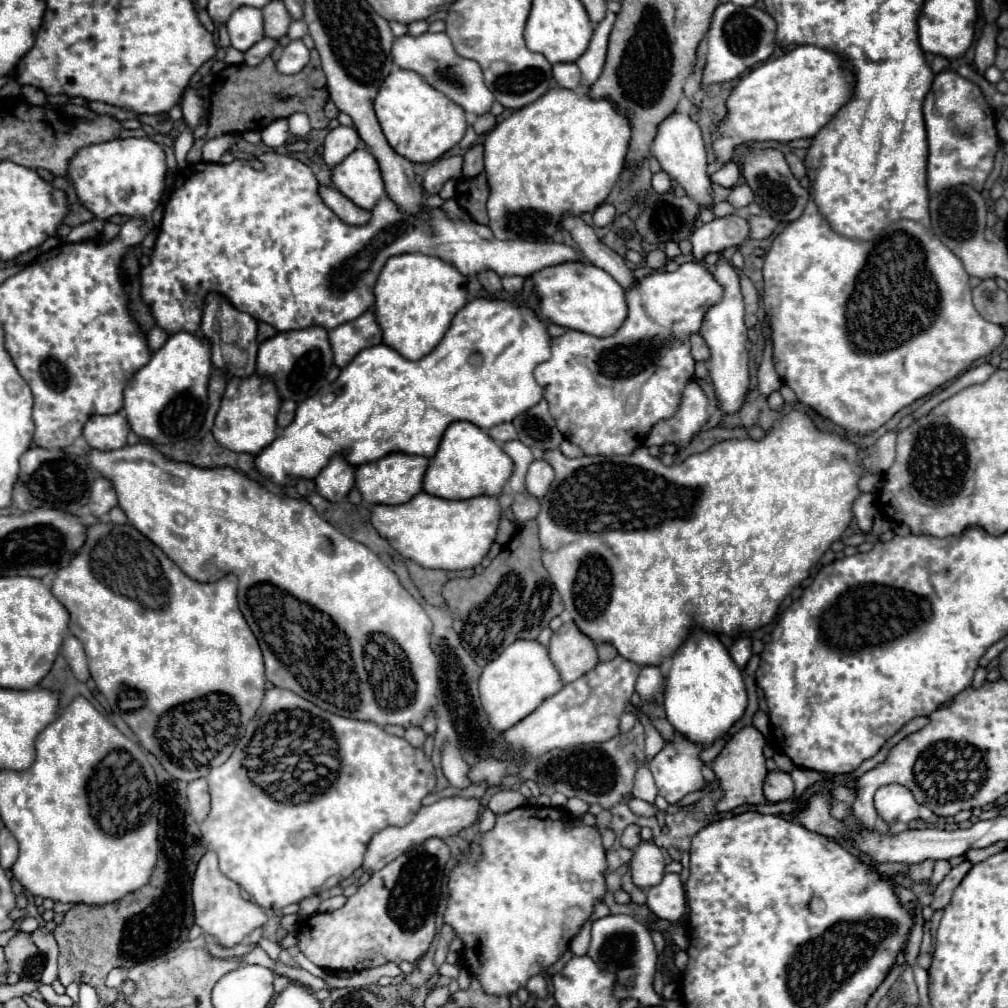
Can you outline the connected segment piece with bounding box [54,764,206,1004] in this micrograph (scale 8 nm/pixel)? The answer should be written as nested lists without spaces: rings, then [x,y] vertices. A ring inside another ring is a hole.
[[[156,764],[156,774],[160,782],[160,854],[150,884],[110,904],[74,904],[66,912],[64,922],[54,928],[54,936],[60,946],[58,980],[68,986],[84,972],[86,976],[82,982],[94,986],[102,996],[102,1002],[108,1004],[112,1000],[110,990],[106,988],[106,974],[112,968],[132,968],[140,962],[176,950],[188,938],[188,932],[194,924],[190,884],[194,870],[206,852],[206,844],[202,840],[198,822],[180,804],[176,780],[160,764]]]

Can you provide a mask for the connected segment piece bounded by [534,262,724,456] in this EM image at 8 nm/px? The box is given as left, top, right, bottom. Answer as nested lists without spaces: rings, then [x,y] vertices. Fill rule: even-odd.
[[[686,262],[686,264],[682,264],[682,266],[680,266],[678,270],[674,270],[674,272],[656,272],[656,274],[650,274],[650,276],[642,278],[636,288],[626,290],[628,318],[626,318],[624,326],[622,326],[614,336],[596,338],[596,336],[590,336],[590,334],[584,334],[584,332],[578,332],[578,330],[568,330],[564,336],[554,338],[554,340],[552,340],[552,356],[550,356],[550,360],[546,360],[546,362],[542,362],[542,364],[538,364],[538,366],[534,368],[534,378],[536,378],[536,382],[538,382],[540,386],[546,388],[544,400],[548,402],[550,414],[554,416],[554,420],[556,420],[558,430],[562,432],[562,436],[564,436],[566,440],[570,440],[572,444],[580,446],[586,456],[628,456],[628,454],[632,454],[636,448],[644,446],[646,436],[648,436],[648,432],[652,430],[652,426],[654,426],[656,422],[660,422],[660,420],[666,420],[666,418],[670,418],[670,416],[676,414],[676,410],[678,410],[678,406],[680,406],[680,402],[682,402],[682,390],[684,390],[684,386],[690,382],[690,378],[694,376],[694,358],[690,356],[690,342],[688,342],[688,336],[694,334],[694,332],[698,332],[698,328],[700,328],[700,324],[702,324],[704,312],[706,312],[710,306],[714,306],[716,302],[720,302],[722,294],[724,294],[724,288],[718,284],[718,280],[712,276],[712,272],[710,272],[702,262]],[[634,392],[638,394],[638,396],[636,396],[636,406],[628,408],[628,400],[632,400],[630,396],[632,396]]]

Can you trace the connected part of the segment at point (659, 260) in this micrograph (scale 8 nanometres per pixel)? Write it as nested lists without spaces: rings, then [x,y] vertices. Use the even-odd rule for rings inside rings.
[[[652,250],[646,254],[646,266],[650,266],[650,268],[662,268],[666,262],[668,262],[668,258],[666,258],[664,250]]]

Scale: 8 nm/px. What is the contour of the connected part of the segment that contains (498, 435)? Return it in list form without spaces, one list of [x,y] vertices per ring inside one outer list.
[[[498,424],[498,426],[490,428],[488,434],[490,434],[496,442],[500,442],[500,444],[510,442],[510,440],[516,438],[516,432],[514,432],[514,426],[512,426],[512,424]]]

